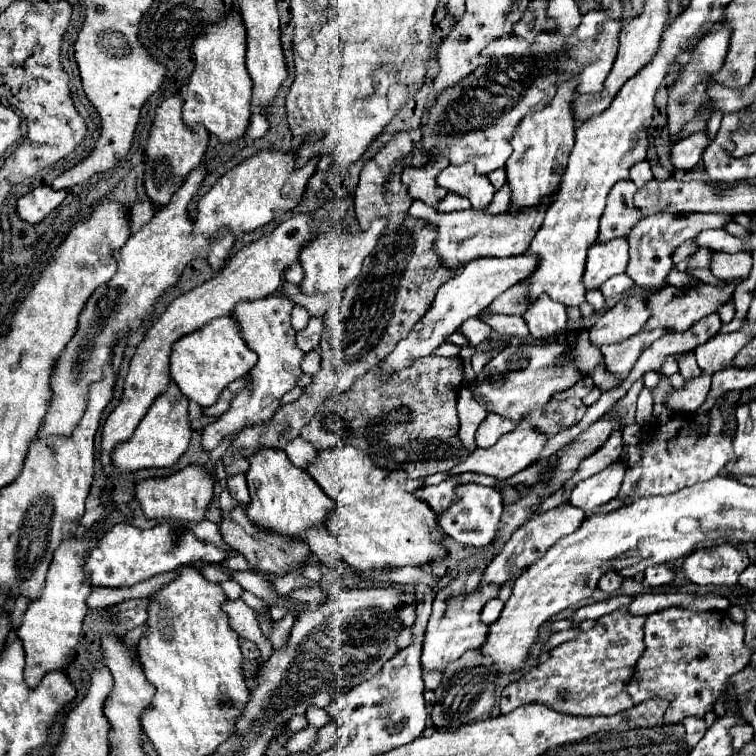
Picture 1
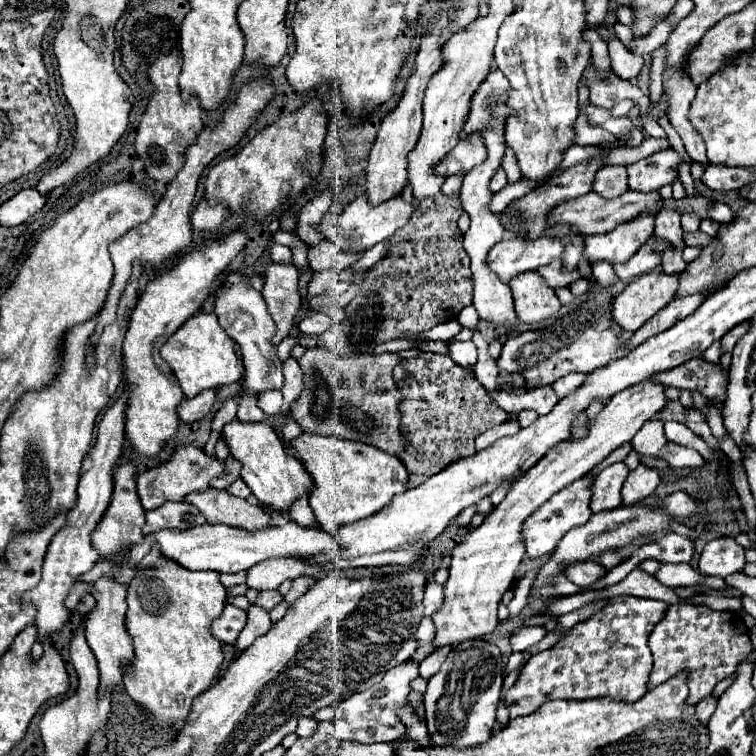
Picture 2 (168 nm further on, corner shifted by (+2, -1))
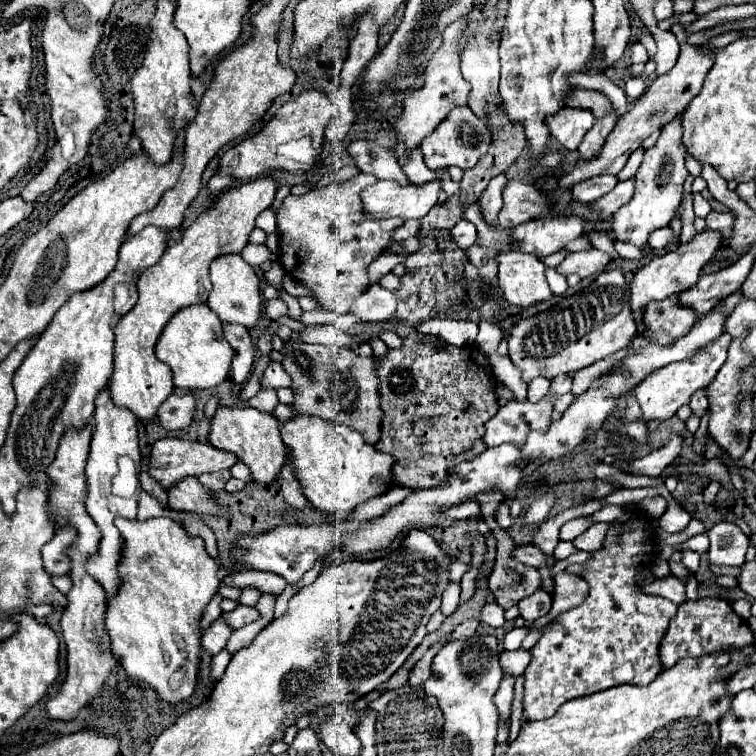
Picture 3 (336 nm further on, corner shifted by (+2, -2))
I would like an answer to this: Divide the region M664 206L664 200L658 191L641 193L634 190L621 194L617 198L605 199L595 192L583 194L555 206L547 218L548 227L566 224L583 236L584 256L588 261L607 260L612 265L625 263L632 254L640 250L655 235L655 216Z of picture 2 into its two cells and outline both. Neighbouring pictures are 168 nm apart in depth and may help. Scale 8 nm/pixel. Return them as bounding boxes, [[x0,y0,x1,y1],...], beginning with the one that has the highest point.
[[547,190,664,236],[583,212,656,265]]

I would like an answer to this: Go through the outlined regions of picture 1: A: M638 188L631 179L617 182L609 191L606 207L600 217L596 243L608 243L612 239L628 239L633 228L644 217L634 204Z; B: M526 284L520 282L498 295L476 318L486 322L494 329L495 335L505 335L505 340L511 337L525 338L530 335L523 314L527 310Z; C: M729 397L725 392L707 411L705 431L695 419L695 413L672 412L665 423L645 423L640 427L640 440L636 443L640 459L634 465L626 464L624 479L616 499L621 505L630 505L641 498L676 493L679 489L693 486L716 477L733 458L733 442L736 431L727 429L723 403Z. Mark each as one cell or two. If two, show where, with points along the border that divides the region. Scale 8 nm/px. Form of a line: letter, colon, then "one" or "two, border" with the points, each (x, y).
A: one
B: two, border (521, 316), (518, 314), (497, 313), (490, 316), (486, 321)
C: one

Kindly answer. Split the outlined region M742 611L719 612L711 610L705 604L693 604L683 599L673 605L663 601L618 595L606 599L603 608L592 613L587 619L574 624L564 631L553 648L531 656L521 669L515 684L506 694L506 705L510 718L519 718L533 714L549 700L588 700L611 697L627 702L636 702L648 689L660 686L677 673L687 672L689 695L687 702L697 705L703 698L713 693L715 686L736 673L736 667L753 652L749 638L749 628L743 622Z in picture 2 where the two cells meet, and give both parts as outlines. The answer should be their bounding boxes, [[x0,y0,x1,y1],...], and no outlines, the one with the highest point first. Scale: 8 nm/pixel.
[[506,595,668,718],[648,599,754,705]]

